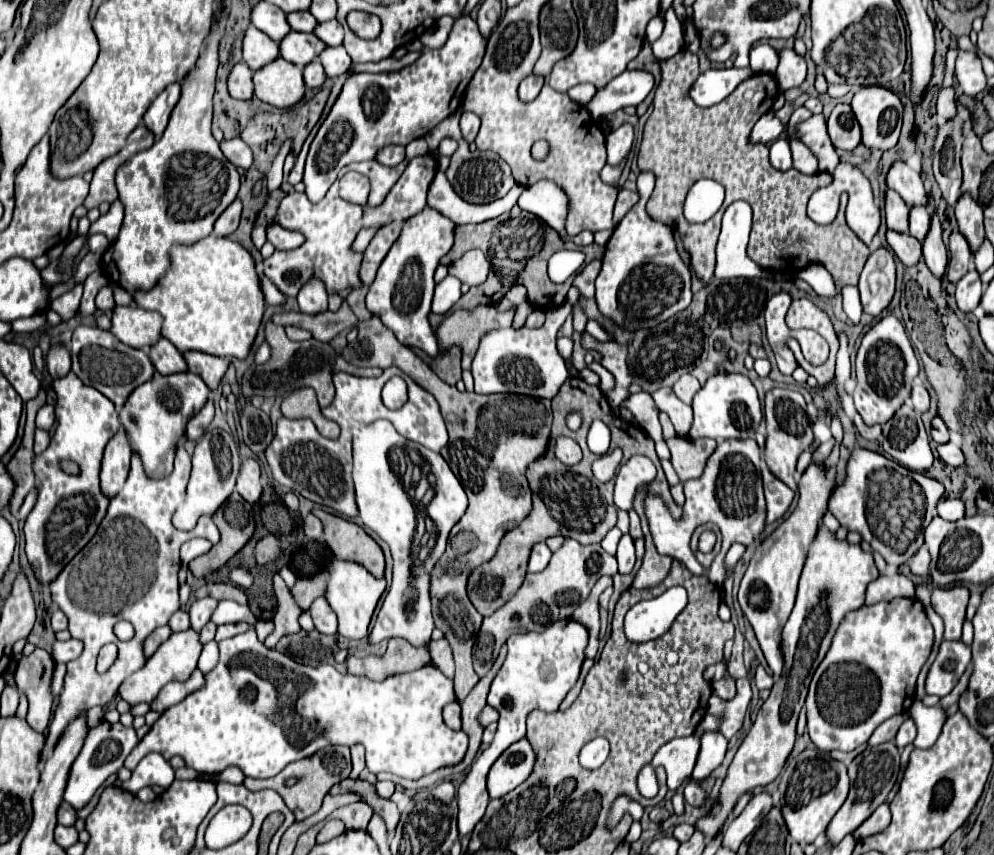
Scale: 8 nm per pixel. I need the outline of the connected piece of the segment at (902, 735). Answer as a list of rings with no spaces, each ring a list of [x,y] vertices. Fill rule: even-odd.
[[[906,719],[906,721],[902,723],[898,735],[896,735],[896,745],[898,745],[898,749],[904,749],[908,743],[914,741],[914,737],[916,737],[916,723],[914,723],[912,719]]]

